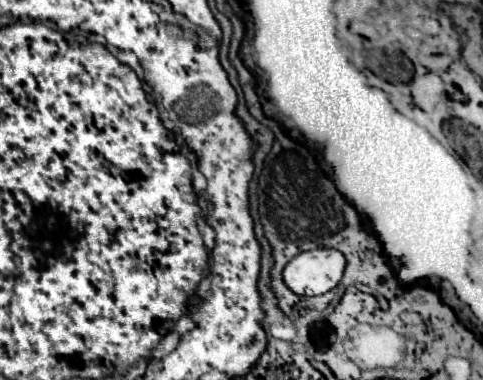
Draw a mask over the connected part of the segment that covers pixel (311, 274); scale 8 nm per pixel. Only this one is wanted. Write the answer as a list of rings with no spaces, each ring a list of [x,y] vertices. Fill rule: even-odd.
[[[333,248],[297,254],[283,268],[283,282],[297,296],[319,296],[333,290],[345,270],[345,256]]]

